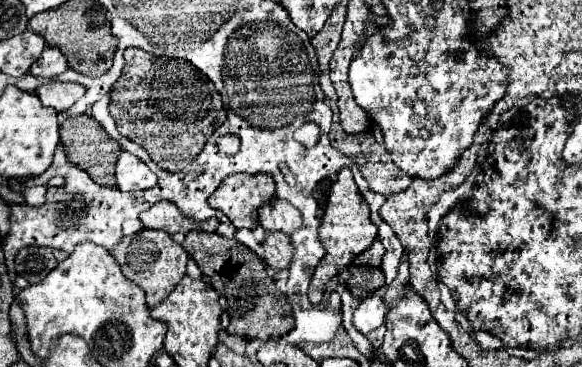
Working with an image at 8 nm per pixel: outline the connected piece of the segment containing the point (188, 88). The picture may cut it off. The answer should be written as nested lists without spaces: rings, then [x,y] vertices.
[[[126,49],[124,61],[122,75],[112,85],[108,107],[118,131],[144,147],[162,169],[172,173],[182,171],[214,133],[214,125],[204,119],[208,111],[214,109],[218,111],[220,121],[226,119],[214,83],[210,83],[202,71],[194,69],[194,65],[176,57],[156,57],[142,49]]]

